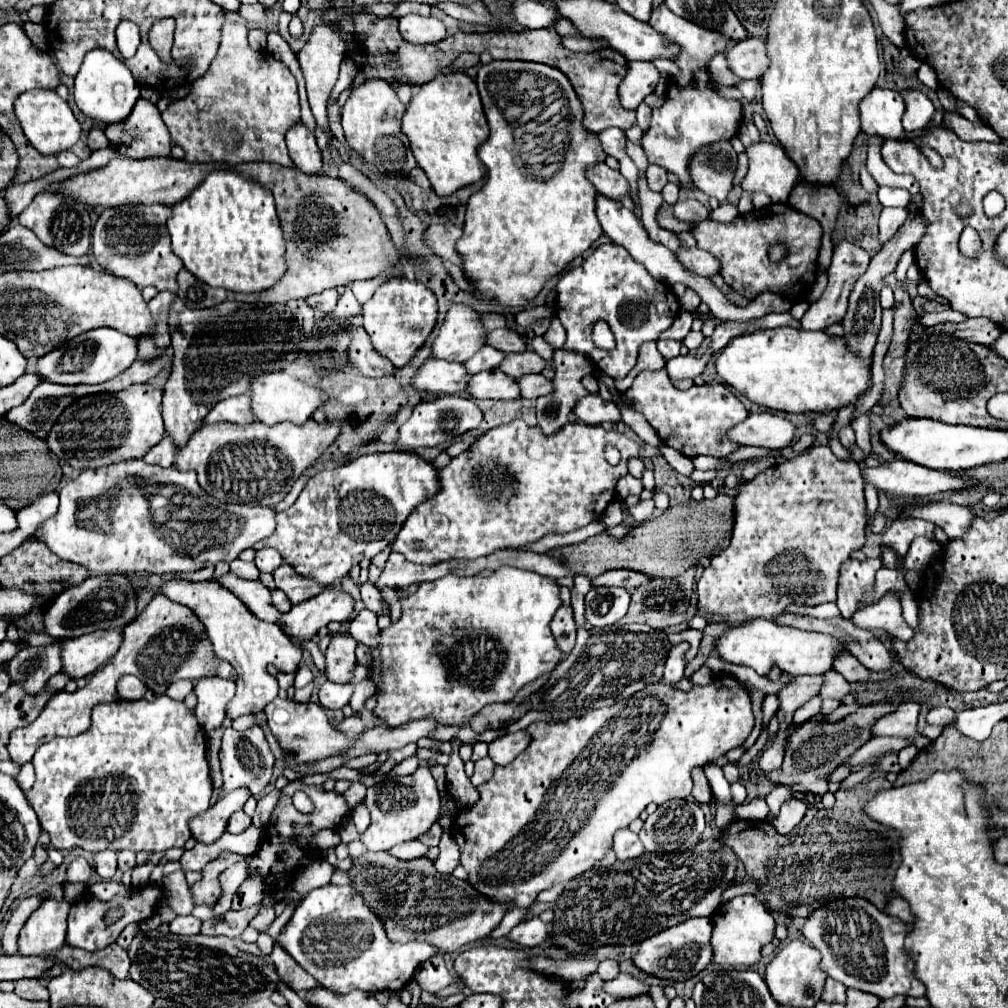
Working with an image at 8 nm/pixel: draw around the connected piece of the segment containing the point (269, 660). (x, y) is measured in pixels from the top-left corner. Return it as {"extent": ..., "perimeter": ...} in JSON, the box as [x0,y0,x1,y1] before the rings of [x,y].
{"extent":[159,580,301,718],"perimeter":[[[173,580],[163,582],[159,586],[161,594],[169,596],[179,604],[189,606],[205,624],[207,634],[215,646],[217,656],[231,662],[237,672],[237,694],[233,702],[227,706],[227,716],[237,718],[249,712],[263,710],[271,700],[277,698],[277,680],[267,672],[267,664],[275,664],[283,672],[295,672],[301,660],[301,648],[293,644],[277,624],[269,624],[253,616],[245,604],[225,588],[217,586],[215,582],[187,582],[187,580]]]}

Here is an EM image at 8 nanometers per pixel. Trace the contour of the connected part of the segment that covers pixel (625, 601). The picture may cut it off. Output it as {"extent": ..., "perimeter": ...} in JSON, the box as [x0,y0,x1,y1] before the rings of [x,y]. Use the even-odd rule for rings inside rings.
{"extent":[585,586,631,626],"perimeter":[[[621,586],[591,588],[585,596],[585,618],[587,622],[591,622],[591,626],[615,624],[627,614],[629,602],[631,594]]]}

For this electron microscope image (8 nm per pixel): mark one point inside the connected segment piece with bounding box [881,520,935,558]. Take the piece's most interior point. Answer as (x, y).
(898, 537)

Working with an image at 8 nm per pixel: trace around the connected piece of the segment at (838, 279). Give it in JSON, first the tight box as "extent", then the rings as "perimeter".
{"extent":[801,238,871,330],"perimeter":[[[845,238],[837,240],[837,244],[833,248],[833,260],[827,270],[829,284],[827,284],[823,296],[817,302],[813,302],[809,306],[809,310],[805,312],[805,316],[801,318],[801,328],[803,330],[823,330],[835,322],[841,322],[847,312],[847,298],[851,294],[851,288],[867,272],[869,262],[871,262],[871,256],[867,254],[867,250],[863,250],[861,246],[855,246],[853,240],[845,240]]]}

